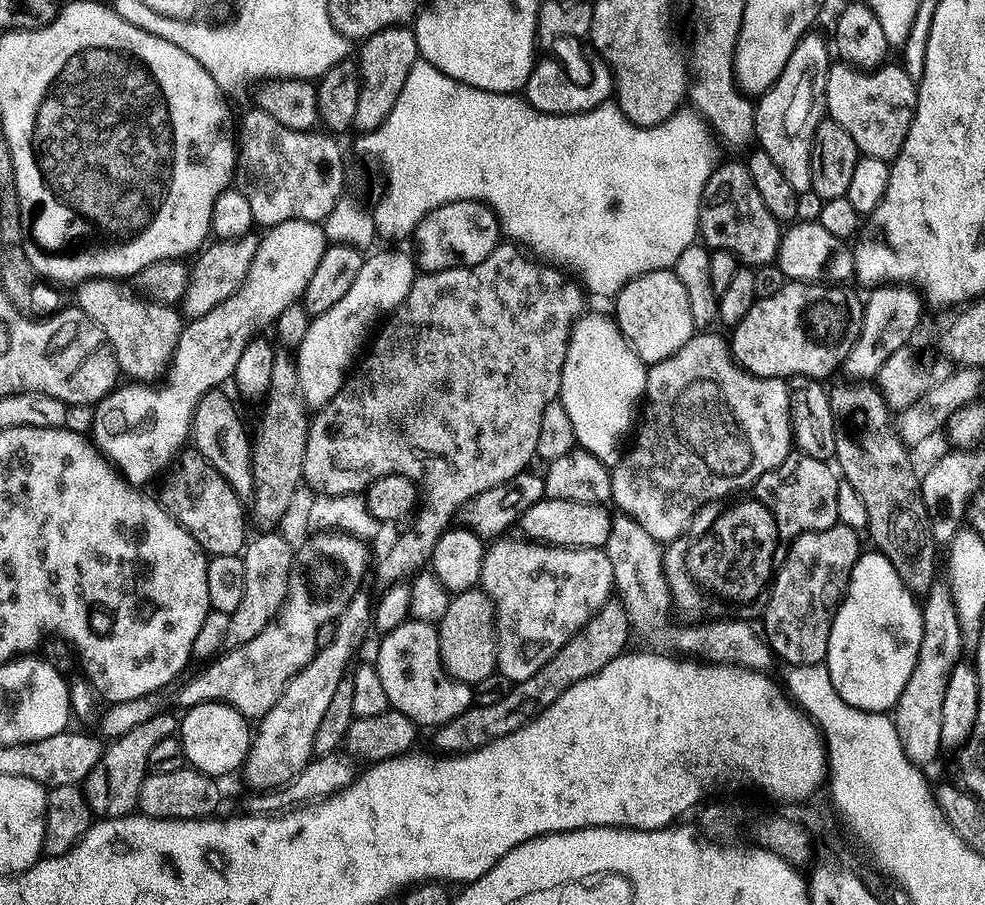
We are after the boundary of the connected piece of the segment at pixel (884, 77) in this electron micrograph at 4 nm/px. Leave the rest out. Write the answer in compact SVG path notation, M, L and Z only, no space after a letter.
M836 62L826 78L826 112L838 122L850 138L854 138L857 153L893 161L902 150L906 134L916 113L917 81L904 68L893 62L875 70L857 70L851 64Z

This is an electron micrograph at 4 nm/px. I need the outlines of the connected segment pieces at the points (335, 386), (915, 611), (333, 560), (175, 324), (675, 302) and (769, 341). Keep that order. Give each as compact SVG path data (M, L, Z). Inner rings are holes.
M375 252L365 259L362 270L358 270L358 278L354 278L354 286L346 290L345 296L334 302L326 314L311 317L306 338L302 338L300 347L295 349L294 363L300 393L309 409L328 407L344 384L346 373L357 363L370 333L381 323L380 315L383 312L395 313L404 303L406 294L410 294L410 286L417 278L418 265L409 253L407 256L404 252Z
M871 551L860 555L850 574L848 591L844 593L830 630L826 663L830 682L834 682L834 690L838 690L846 703L867 712L888 712L895 709L906 682L910 682L922 646L924 614L921 605L916 605L917 597L904 585L902 578L898 578L898 570L890 566L881 552Z
M321 532L309 535L307 538L309 540L301 548L295 549L288 579L288 596L276 619L266 625L262 634L258 634L258 638L250 638L250 642L225 651L211 662L205 663L201 667L204 669L179 694L181 709L187 710L206 702L218 702L228 704L249 718L265 716L274 706L274 702L282 698L291 680L316 657L318 651L316 639L320 636L320 628L326 627L331 620L338 619L351 606L364 575L367 572L369 575L370 560L368 564L368 544L359 536L352 536L346 532Z
M115 279L85 281L75 289L75 307L82 309L102 331L114 350L116 367L128 375L132 382L156 382L168 372L172 357L176 355L176 343L180 337L182 316L175 307L153 304L137 298L123 283Z
M675 271L647 272L634 278L614 297L616 312L614 319L628 345L638 354L646 366L651 366L670 358L694 334L694 325L690 318L690 302L686 298L686 289L678 282Z
M794 280L791 282L784 282L781 283L781 288L777 290L777 292L772 292L769 296L761 295L757 300L754 302L754 306L750 306L749 312L746 314L746 318L742 318L742 322L738 322L735 328L731 329L730 332L730 347L732 350L732 356L735 357L737 362L742 365L742 367L748 371L754 373L756 376L779 376L781 378L791 378L794 376L811 376L813 378L825 378L824 376L828 376L831 374L832 371L839 369L841 365L843 365L844 360L850 354L850 350L853 346L858 342L858 338L860 337L860 331L862 330L862 322L864 321L864 300L861 297L856 297L856 292L852 288L844 288L848 286L841 286L839 283L836 282L805 282L802 280Z

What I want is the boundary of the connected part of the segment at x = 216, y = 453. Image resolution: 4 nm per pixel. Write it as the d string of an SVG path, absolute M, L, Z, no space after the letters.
M217 386L205 390L202 398L196 407L196 413L192 415L192 431L190 433L191 443L196 451L230 482L230 486L241 496L241 498L251 497L252 494L252 441L250 432L244 429L244 424L240 421L240 412L236 409L236 404L224 393L223 387Z

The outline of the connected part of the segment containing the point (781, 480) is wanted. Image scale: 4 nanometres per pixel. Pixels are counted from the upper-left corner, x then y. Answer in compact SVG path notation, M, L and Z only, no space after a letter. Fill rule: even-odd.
M793 450L777 468L756 480L754 496L772 512L779 539L791 542L804 532L826 530L838 523L839 484L837 473L829 461L810 458L810 454Z

